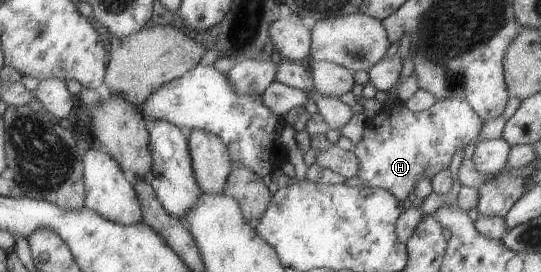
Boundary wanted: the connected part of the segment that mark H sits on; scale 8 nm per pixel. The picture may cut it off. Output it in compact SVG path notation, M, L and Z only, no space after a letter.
M457 99L436 101L426 110L410 112L401 102L393 102L384 110L377 112L371 120L366 120L361 140L357 142L353 153L358 161L356 177L365 187L378 187L389 192L396 200L403 201L412 196L415 184L422 179L431 179L440 171L449 167L451 158L457 150L464 150L482 130L482 121L467 105Z

